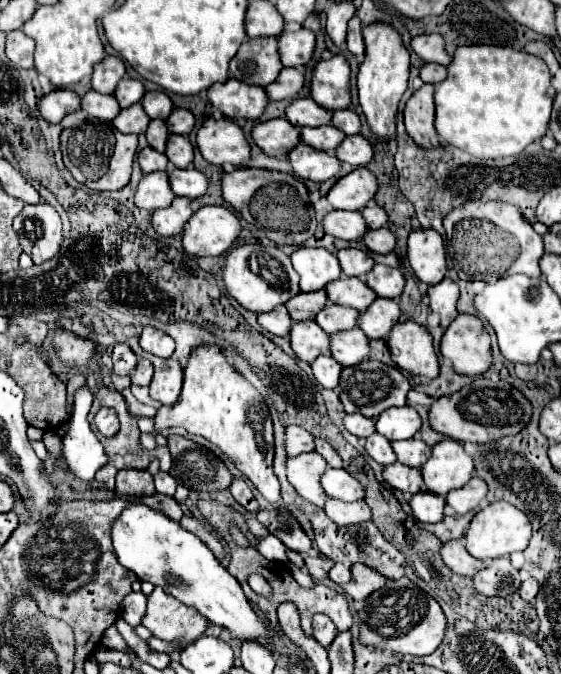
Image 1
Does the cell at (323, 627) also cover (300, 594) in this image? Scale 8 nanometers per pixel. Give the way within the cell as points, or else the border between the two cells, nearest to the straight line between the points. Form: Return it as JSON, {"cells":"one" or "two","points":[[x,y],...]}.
{"cells":"two","points":[[313,636],[313,618],[317,614],[327,615],[334,622],[334,625],[336,625],[336,629],[339,632]]}

